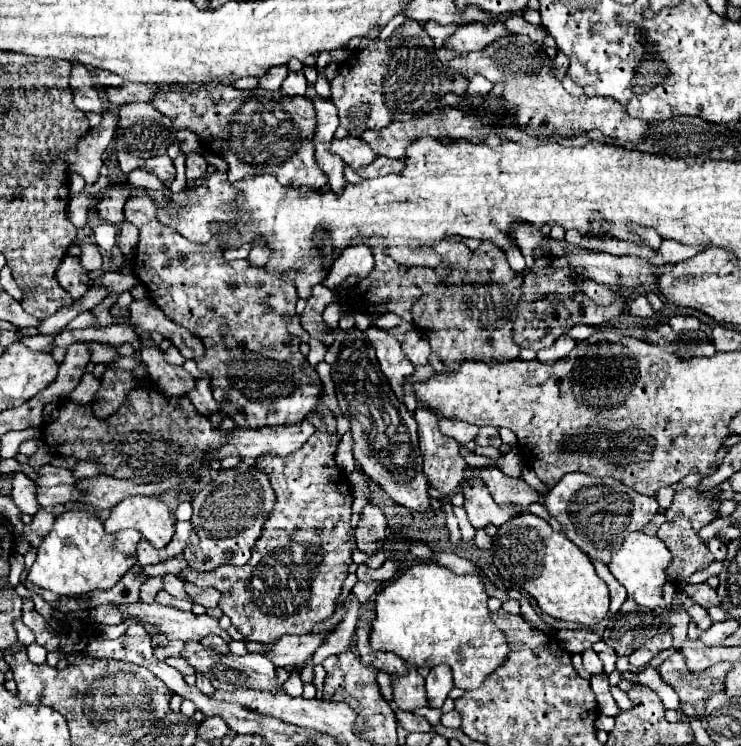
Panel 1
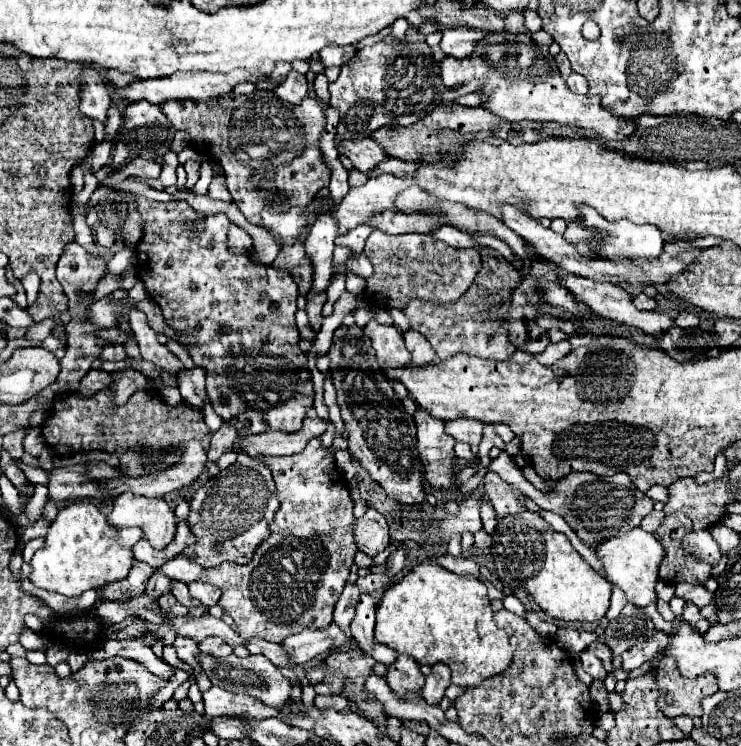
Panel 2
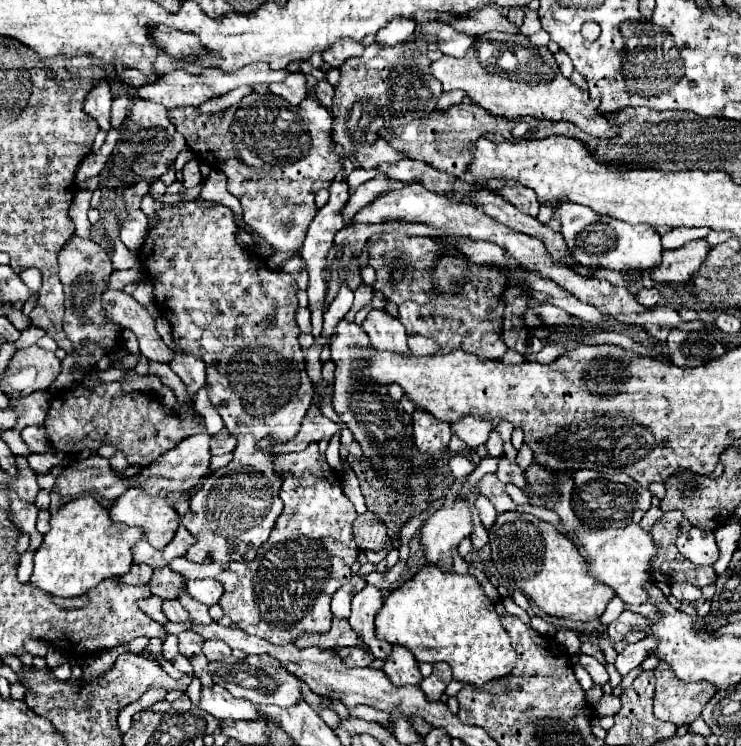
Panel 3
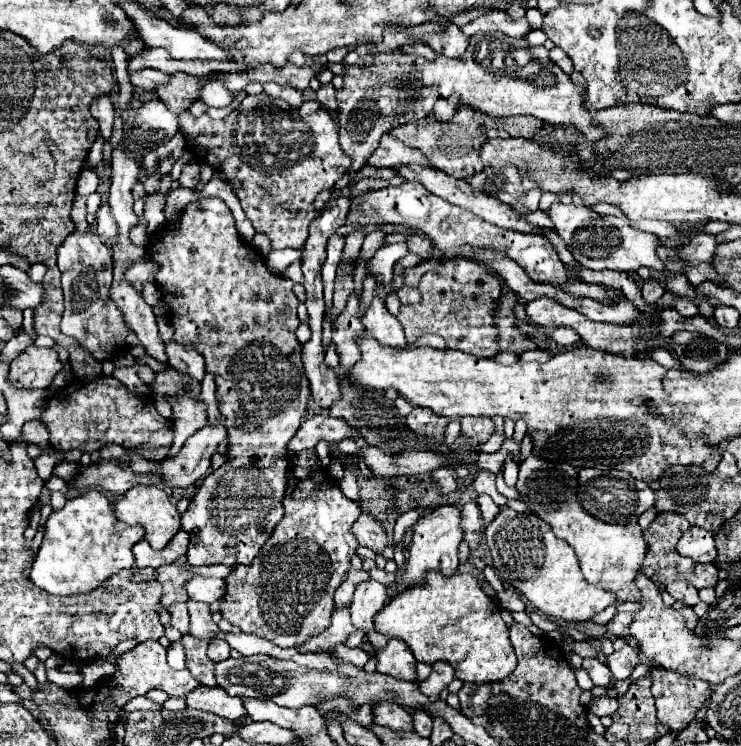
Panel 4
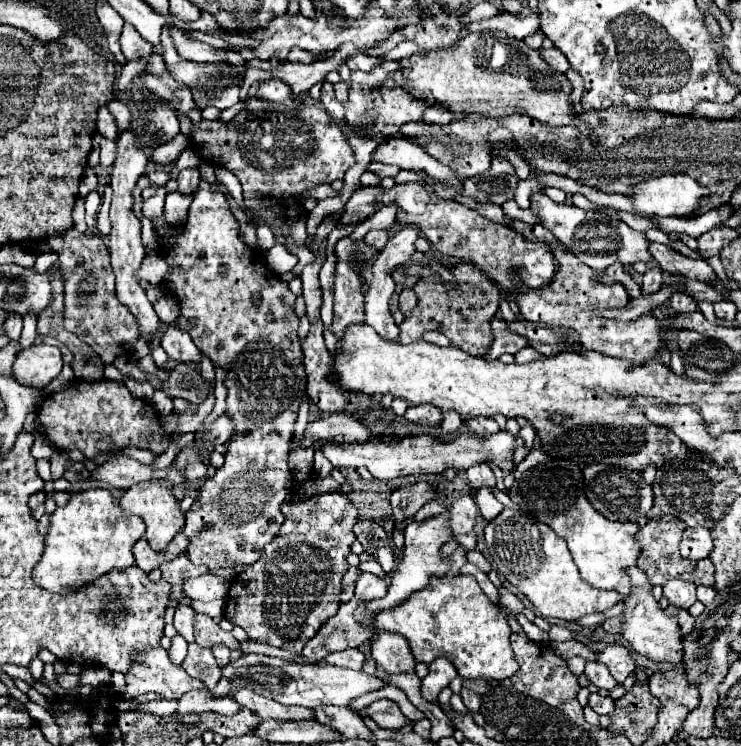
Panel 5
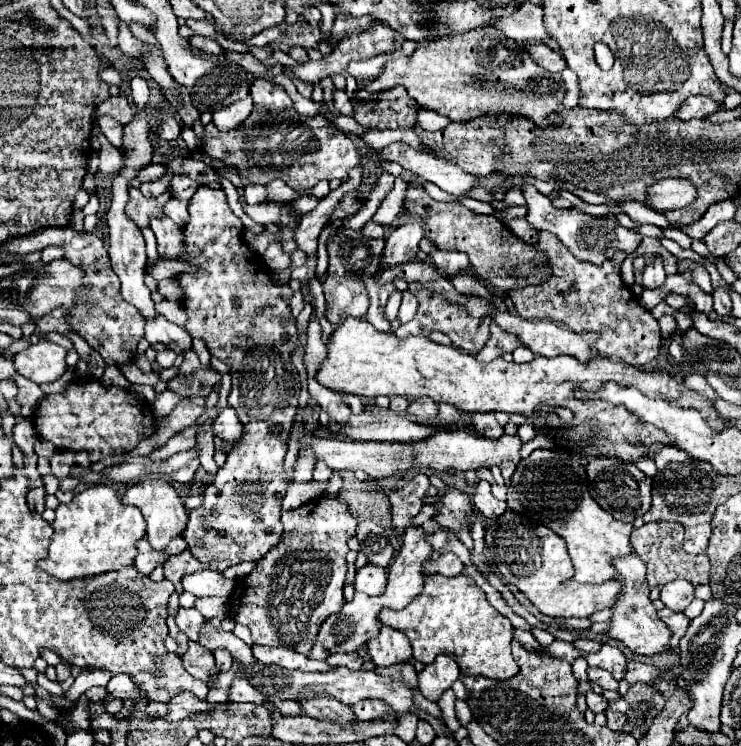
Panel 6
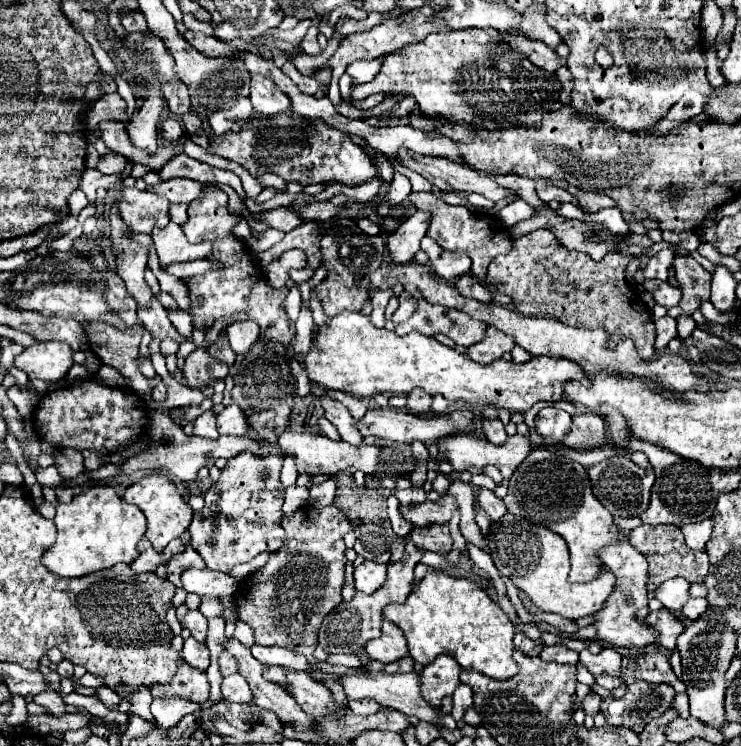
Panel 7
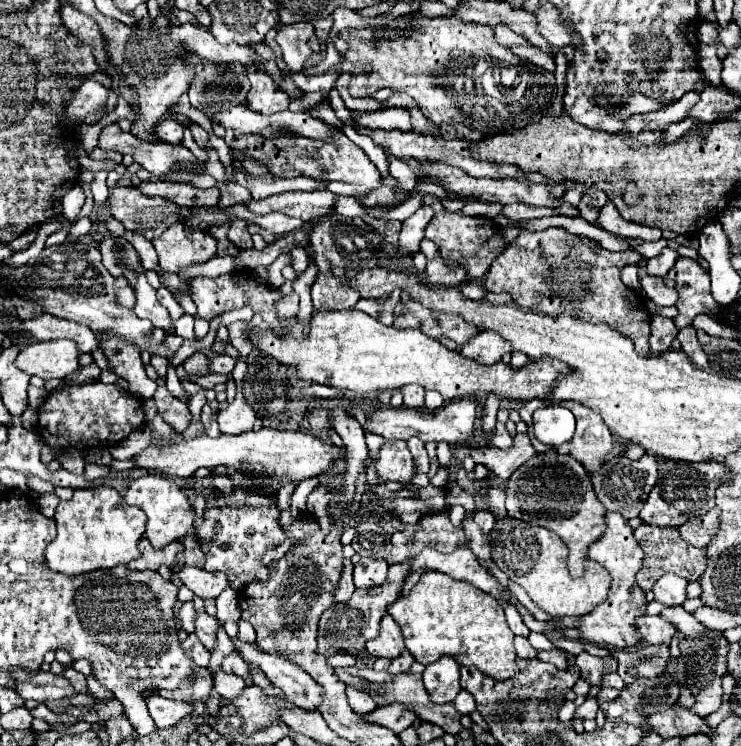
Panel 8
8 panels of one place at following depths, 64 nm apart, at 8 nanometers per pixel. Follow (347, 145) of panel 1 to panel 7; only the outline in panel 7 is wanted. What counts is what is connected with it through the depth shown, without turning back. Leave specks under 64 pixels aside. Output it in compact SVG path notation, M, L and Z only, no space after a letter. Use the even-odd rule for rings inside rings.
M400 148L394 152L394 160L398 160L402 166L422 174L430 184L438 186L442 192L450 192L456 196L466 196L470 192L478 192L494 202L506 198L506 196L518 196L512 190L500 188L490 176L482 176L472 168L466 168L464 164L450 162L448 158L434 158L434 156L422 156L412 150Z

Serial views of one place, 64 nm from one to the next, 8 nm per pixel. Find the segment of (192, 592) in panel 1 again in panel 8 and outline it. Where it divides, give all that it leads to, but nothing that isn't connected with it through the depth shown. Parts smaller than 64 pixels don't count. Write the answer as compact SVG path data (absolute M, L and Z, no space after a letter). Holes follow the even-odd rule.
M186 566L180 570L180 580L186 588L190 588L200 598L218 598L228 586L230 580L222 572L206 572L194 566Z

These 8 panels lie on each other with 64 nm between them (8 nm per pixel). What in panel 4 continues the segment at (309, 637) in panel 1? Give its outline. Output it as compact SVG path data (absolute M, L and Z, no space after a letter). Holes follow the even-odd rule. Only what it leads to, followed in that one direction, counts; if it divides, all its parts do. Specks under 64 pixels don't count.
M350 608L334 610L332 614L332 626L318 634L312 640L306 640L302 646L298 646L300 652L316 652L316 650L330 650L336 648L336 644L348 644L350 648L360 646L364 640L364 634L360 630L354 630L354 624L350 622Z

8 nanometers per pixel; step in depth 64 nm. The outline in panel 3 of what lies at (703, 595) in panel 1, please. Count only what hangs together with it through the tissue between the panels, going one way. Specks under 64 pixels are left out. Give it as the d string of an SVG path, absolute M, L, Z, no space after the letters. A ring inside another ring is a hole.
M684 582L672 584L672 596L678 598L678 600L684 600L684 602L690 602L690 604L696 606L696 608L706 602L700 588L696 588L696 586L692 586L692 584L684 584Z

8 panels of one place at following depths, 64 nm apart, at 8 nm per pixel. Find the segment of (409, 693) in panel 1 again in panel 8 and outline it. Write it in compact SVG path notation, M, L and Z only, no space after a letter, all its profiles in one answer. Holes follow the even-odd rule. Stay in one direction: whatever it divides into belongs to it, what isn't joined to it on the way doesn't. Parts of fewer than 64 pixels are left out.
M384 616L382 624L380 624L380 636L370 640L366 644L366 650L370 656L374 658L394 658L400 656L400 652L406 650L404 646L404 638L400 632L400 626L392 620L392 616Z

